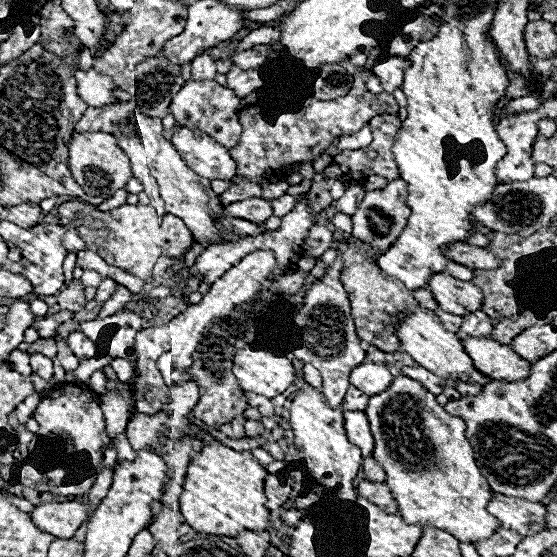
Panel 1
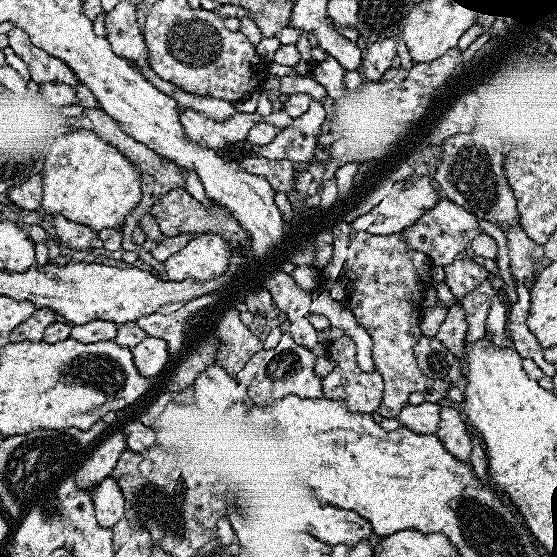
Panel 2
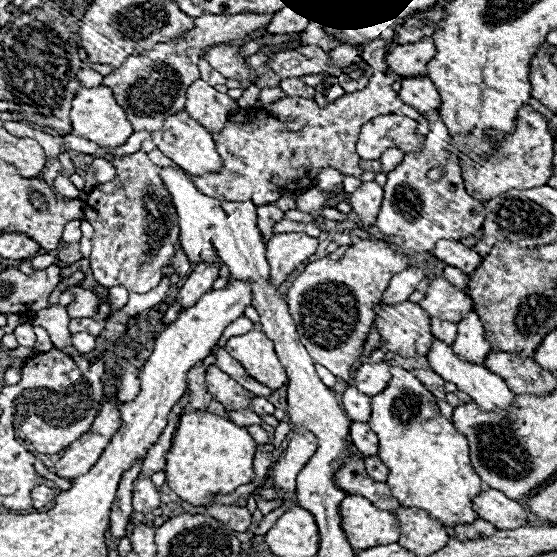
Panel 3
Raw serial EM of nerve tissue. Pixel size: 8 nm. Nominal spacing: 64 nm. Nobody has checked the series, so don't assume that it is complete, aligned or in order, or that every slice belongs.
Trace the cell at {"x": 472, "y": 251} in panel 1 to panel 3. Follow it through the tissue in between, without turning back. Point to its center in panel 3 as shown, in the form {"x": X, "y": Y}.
{"x": 455, "y": 254}

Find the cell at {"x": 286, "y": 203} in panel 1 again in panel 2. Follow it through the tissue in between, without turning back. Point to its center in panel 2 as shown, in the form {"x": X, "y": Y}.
{"x": 304, "y": 277}

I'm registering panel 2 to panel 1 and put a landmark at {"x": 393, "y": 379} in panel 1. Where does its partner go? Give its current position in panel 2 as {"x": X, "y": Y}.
{"x": 143, "y": 380}

